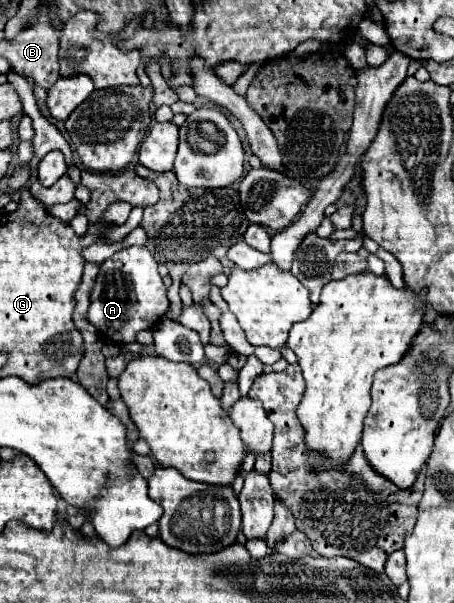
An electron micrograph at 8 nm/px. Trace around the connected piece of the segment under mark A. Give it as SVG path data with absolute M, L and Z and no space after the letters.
M138 245L114 253L100 265L90 301L92 303L88 309L88 321L94 323L106 339L118 345L134 343L136 335L144 329L152 329L170 307L156 259L146 247Z

